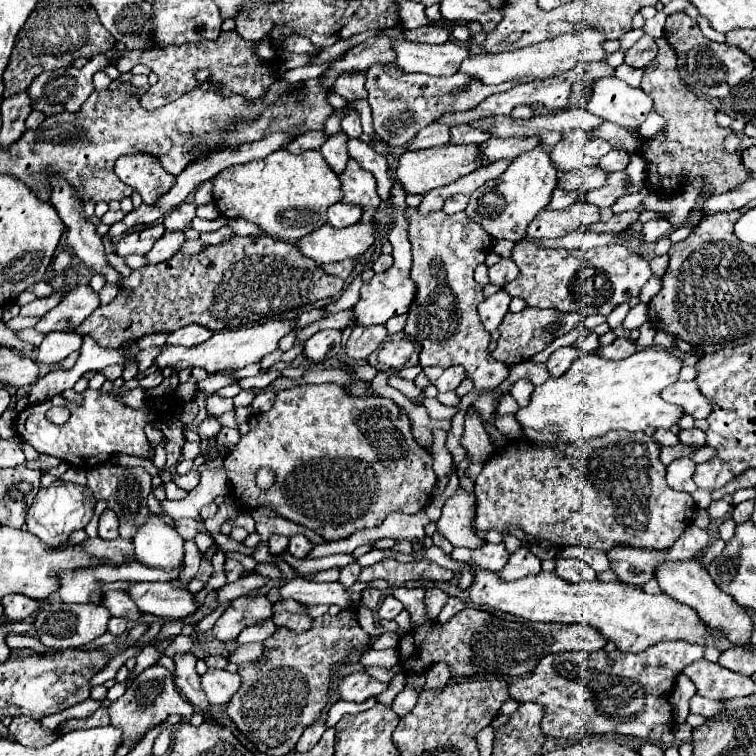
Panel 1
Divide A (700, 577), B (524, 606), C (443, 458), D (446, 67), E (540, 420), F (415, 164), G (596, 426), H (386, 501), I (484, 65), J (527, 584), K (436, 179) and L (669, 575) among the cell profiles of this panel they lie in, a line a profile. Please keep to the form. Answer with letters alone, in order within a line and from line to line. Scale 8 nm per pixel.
A L
B J
C
D
E G
F K
H
I

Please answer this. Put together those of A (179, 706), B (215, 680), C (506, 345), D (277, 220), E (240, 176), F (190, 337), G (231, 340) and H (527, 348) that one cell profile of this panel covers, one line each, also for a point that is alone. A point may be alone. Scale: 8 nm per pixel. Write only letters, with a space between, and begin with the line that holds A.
A
B
C H
D E
F
G

